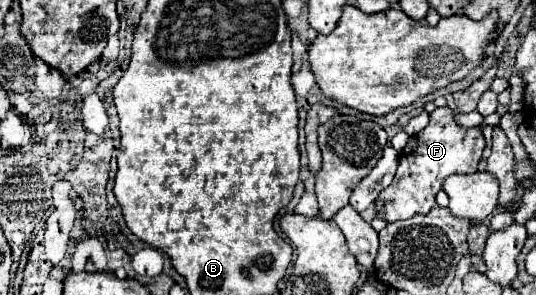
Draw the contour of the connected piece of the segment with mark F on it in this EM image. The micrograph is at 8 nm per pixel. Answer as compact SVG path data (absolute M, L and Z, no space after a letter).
M437 108L435 112L431 112L427 128L409 138L405 150L401 152L393 184L385 188L377 198L377 210L383 212L383 218L387 222L407 220L415 214L427 214L433 208L435 196L441 190L445 178L453 174L477 172L483 148L485 136L481 132L481 126L463 128L453 120L451 108Z

